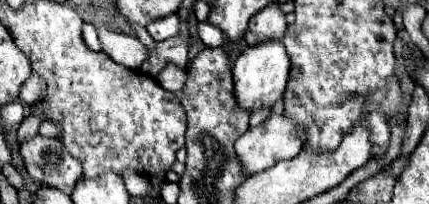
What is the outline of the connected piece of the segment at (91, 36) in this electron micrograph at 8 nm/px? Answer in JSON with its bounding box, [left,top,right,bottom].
[84,24,102,50]

